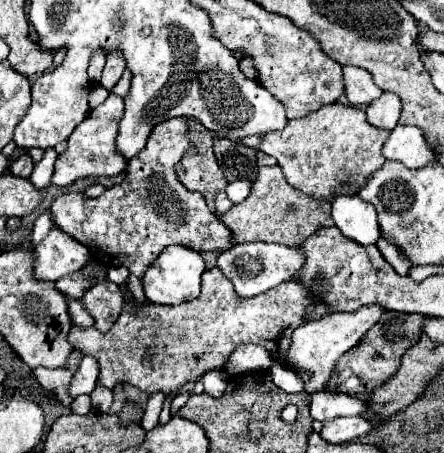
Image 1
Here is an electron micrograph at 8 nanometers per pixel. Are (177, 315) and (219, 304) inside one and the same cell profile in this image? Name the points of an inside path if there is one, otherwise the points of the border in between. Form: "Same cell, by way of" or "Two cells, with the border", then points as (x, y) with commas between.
Same cell, by way of (198, 309)

